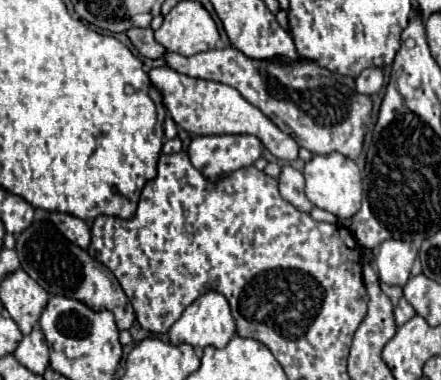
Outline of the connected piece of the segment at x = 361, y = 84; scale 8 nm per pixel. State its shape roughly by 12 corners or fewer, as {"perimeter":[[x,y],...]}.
{"perimeter":[[368,68],[356,78],[360,94],[376,94],[384,84],[382,68]]}

